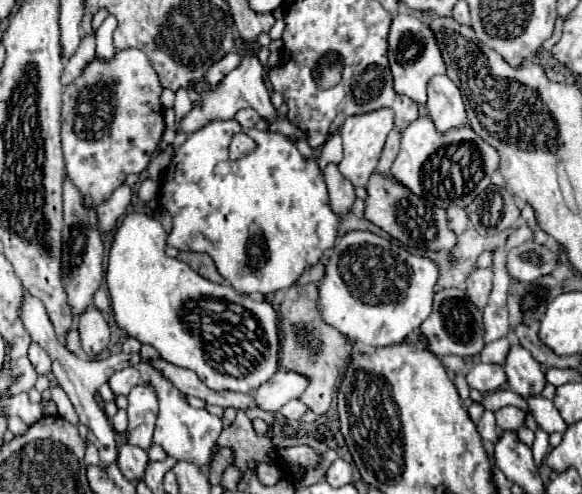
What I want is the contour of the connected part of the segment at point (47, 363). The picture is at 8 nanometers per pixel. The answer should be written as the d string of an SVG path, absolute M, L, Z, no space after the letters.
M39 344L29 346L29 360L31 360L31 364L33 364L33 368L37 370L39 376L47 376L51 372L51 360Z

